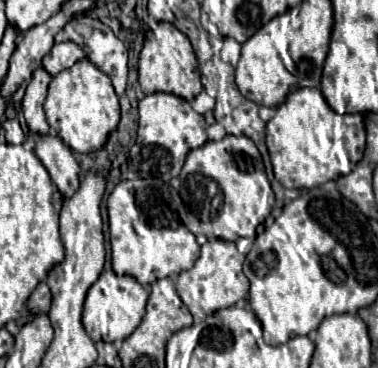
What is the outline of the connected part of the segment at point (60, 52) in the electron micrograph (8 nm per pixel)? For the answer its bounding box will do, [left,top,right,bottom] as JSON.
[42,41,86,77]

